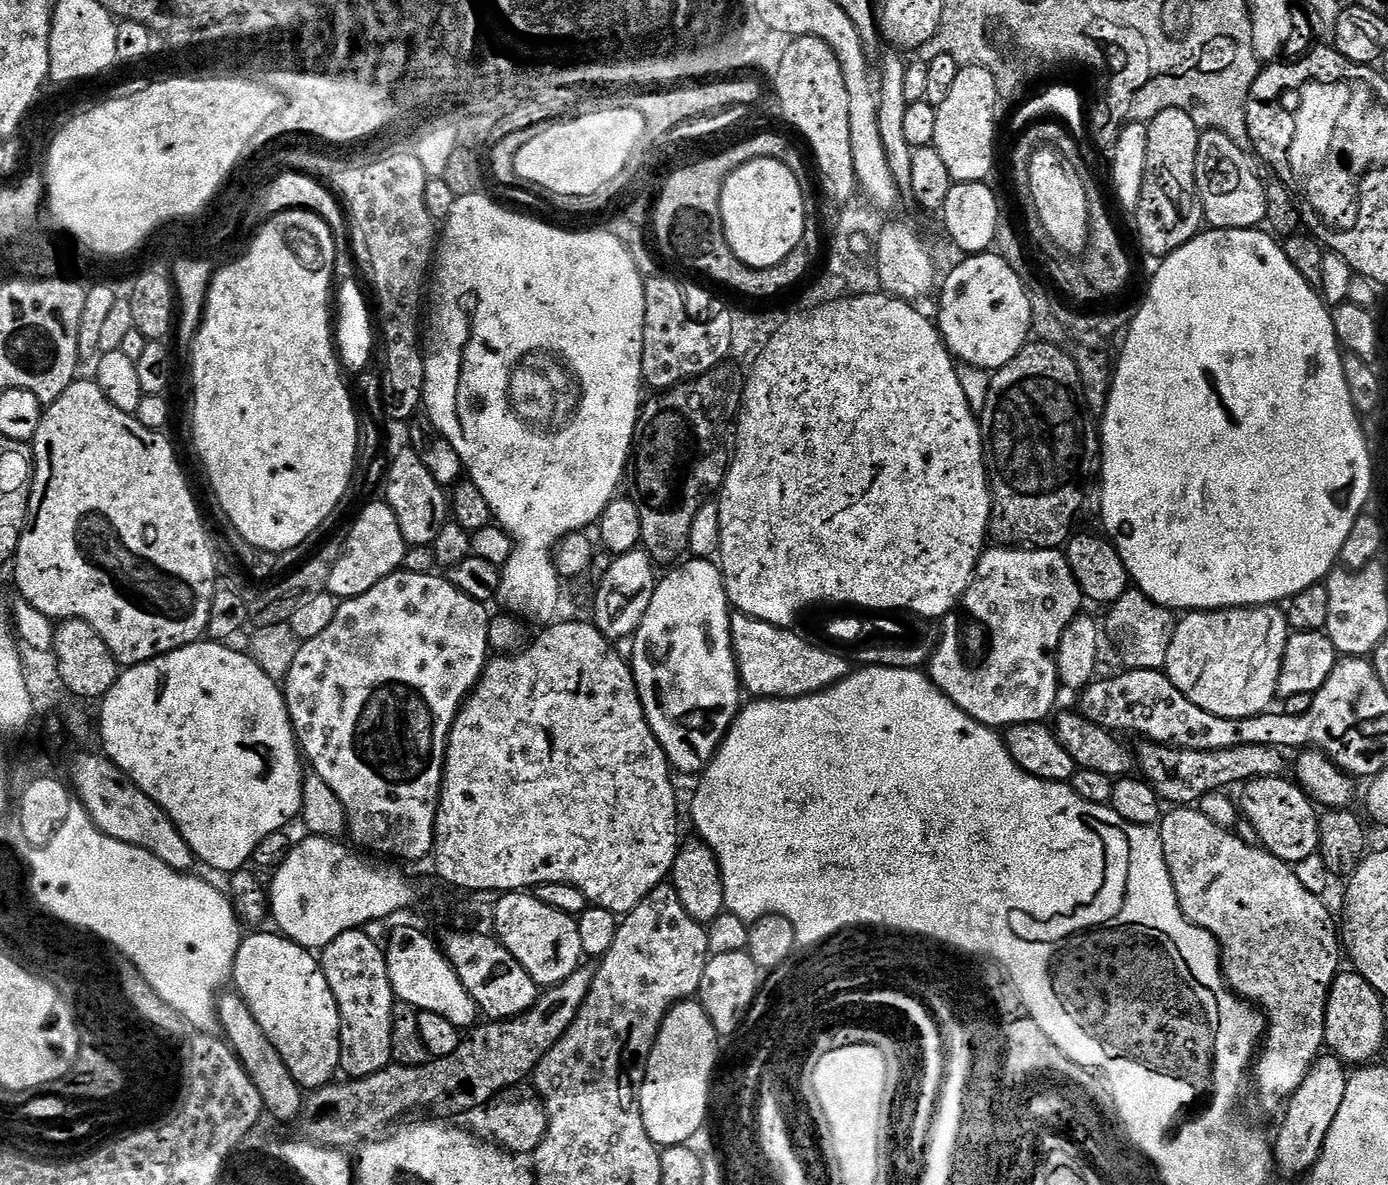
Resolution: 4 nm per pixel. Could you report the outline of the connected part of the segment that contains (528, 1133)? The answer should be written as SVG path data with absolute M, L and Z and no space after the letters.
M521 1082L500 1092L488 1105L474 1107L459 1115L465 1131L480 1139L490 1139L516 1156L533 1155L548 1133L548 1111L543 1096L530 1082Z

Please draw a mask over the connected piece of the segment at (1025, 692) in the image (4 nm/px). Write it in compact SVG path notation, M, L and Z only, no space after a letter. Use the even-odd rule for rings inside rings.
M1019 547L991 548L981 557L978 565L979 579L968 589L966 604L968 600L969 614L978 623L988 627L992 649L988 652L988 661L985 662L984 668L976 672L980 685L973 692L965 694L962 707L968 715L973 716L978 723L985 724L987 728L1007 730L1015 724L1038 724L1047 721L1048 715L1053 715L1055 692L1061 691L1062 688L1056 657L1060 638L1077 615L1076 603L1082 600L1082 592L1069 561L1059 551L1021 550Z

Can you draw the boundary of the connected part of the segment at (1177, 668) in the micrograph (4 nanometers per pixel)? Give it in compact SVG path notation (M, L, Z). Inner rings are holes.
M1262 604L1258 608L1221 608L1218 612L1188 612L1185 615L1185 620L1182 619L1175 625L1176 634L1173 638L1173 644L1169 648L1168 662L1166 665L1167 676L1190 700L1195 706L1201 707L1202 710L1209 711L1210 714L1217 715L1218 718L1224 719L1250 719L1259 717L1264 714L1264 711L1272 704L1272 695L1277 695L1278 692L1278 680L1275 675L1268 676L1268 671L1271 668L1280 668L1282 661L1286 655L1286 649L1290 644L1290 620L1286 615L1283 607L1275 604ZM1248 616L1268 616L1268 620L1260 620L1260 624L1256 624L1256 620L1248 620ZM1276 620L1280 620L1280 636L1276 636ZM1268 632L1272 632L1272 636L1276 636L1276 640L1268 640Z

